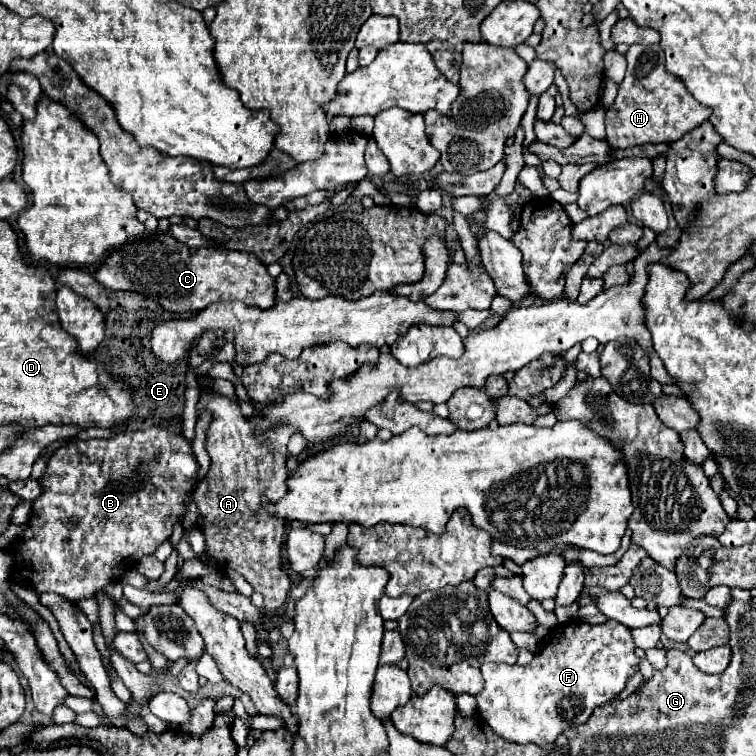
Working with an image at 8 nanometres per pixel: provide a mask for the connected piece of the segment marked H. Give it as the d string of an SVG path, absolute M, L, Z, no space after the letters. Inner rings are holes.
M632 44L626 60L626 78L620 84L614 104L606 110L606 142L612 148L674 142L710 118L710 110L692 98L684 82L666 72L660 44Z

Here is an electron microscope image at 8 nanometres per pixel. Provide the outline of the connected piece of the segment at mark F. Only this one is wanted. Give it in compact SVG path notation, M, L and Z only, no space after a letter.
M572 620L564 624L562 638L554 638L544 642L540 652L534 656L532 664L518 666L518 664L502 664L502 662L488 662L482 666L484 688L476 696L478 712L484 722L498 734L500 738L514 742L514 744L536 744L546 748L554 744L554 740L568 728L576 728L588 720L596 706L606 704L616 694L624 690L624 682L628 676L638 672L640 658L634 654L634 642L630 628L616 620L608 620L600 626L586 624L582 620Z

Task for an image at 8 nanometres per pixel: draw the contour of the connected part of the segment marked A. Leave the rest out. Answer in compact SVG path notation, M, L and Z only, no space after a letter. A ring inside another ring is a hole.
M204 384L198 414L202 410L210 410L214 418L206 438L206 450L212 464L192 494L200 512L196 528L206 538L206 554L214 560L214 566L224 572L240 572L252 588L264 596L264 606L276 610L286 604L292 588L292 578L284 572L280 560L286 520L268 514L268 510L262 508L262 498L268 496L276 502L288 494L286 454L272 452L272 448L286 448L290 436L298 430L293 426L280 426L280 430L272 430L272 446L264 446L264 442L252 434L252 426L248 426L248 418L242 416L240 406L234 400L208 390Z

